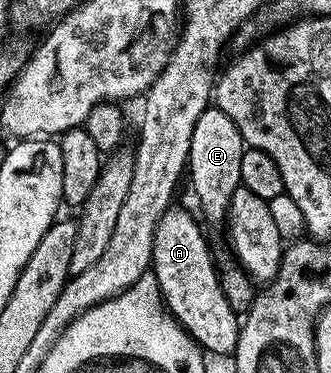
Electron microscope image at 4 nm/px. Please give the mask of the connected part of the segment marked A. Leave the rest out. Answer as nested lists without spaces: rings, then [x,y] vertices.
[[[178,204],[171,205],[160,216],[152,244],[152,273],[166,309],[182,329],[203,351],[230,356],[236,348],[240,314],[228,304],[228,296],[224,296],[219,267],[214,267],[210,246],[198,227],[199,219],[195,218]]]

